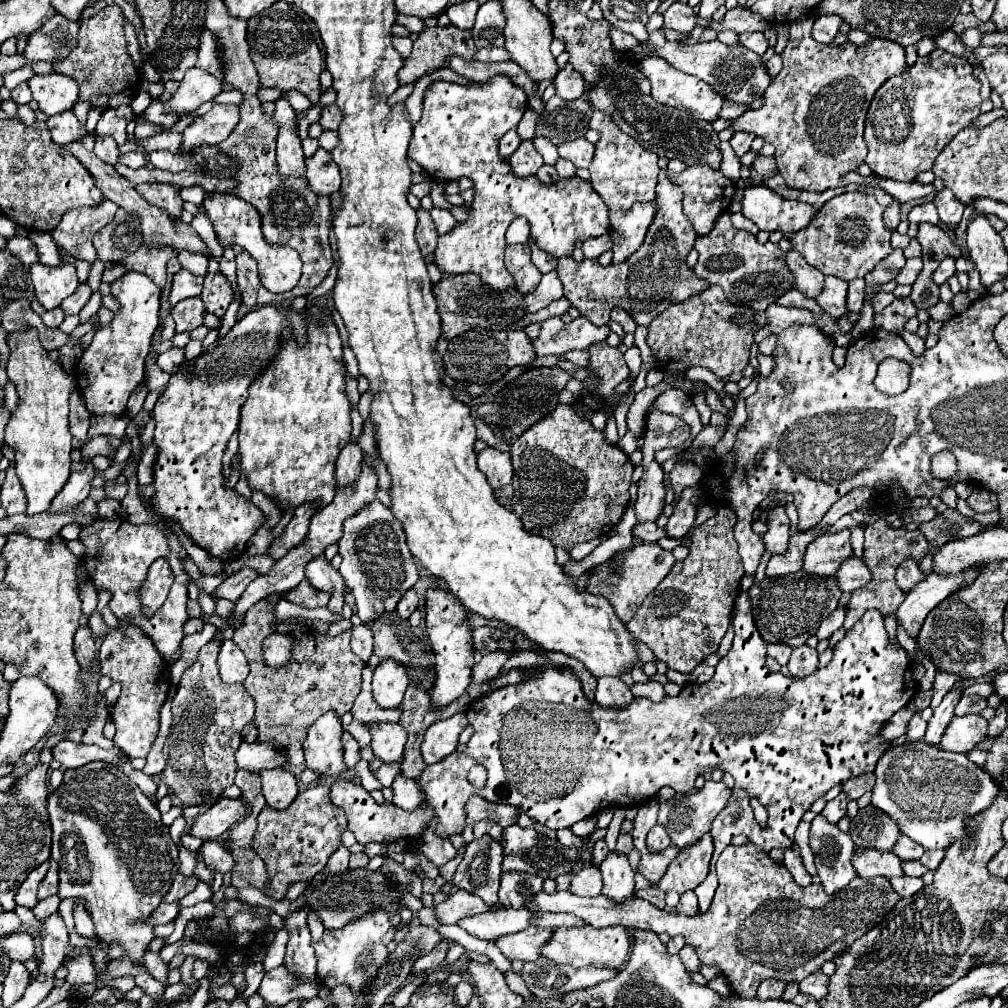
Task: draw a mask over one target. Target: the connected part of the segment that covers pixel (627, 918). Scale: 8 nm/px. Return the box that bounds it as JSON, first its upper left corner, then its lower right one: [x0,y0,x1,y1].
[530,843,900,997]

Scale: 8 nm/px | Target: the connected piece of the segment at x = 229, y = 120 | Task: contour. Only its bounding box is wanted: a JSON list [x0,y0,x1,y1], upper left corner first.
[182,103,238,151]

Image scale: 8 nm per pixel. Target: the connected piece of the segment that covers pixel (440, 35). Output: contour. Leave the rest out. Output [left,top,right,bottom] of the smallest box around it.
[398,25,476,85]

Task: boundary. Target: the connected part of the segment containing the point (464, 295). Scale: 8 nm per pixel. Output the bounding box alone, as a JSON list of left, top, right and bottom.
[434,273,528,339]

